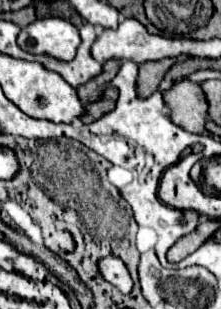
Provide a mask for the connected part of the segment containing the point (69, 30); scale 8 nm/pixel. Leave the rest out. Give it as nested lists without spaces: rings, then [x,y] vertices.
[[[47,17],[21,29],[17,45],[33,55],[49,55],[57,61],[71,61],[79,45],[79,33],[69,21]]]

